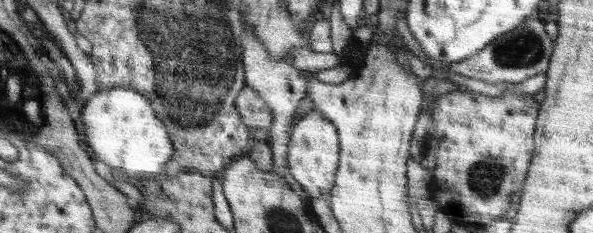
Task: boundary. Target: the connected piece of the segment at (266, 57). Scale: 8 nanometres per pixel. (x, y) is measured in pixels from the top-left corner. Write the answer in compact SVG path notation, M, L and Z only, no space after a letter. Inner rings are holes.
M247 21L242 33L242 46L244 49L244 68L246 69L247 86L257 91L257 94L267 103L272 112L274 121L269 128L269 146L272 152L272 169L271 171L284 177L284 168L287 166L287 145L290 139L292 115L300 101L304 99L307 92L308 80L314 76L318 81L327 84L339 84L352 77L349 67L336 66L332 69L324 69L317 72L308 72L308 70L296 69L289 65L284 59L277 60L271 58L267 48L257 40L253 31L248 27Z

